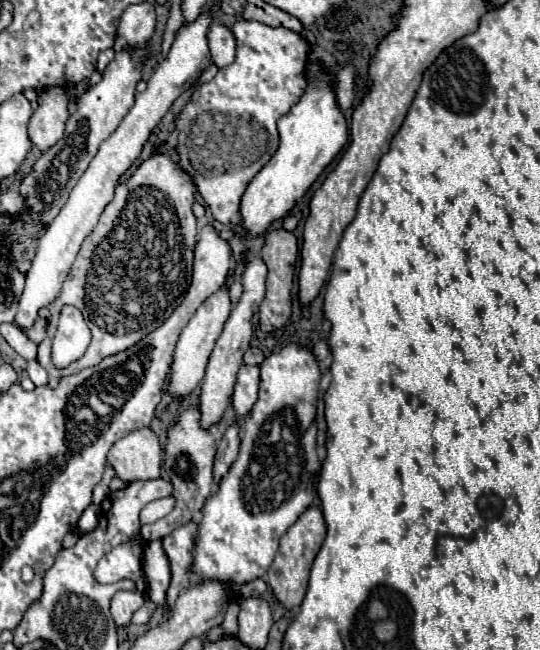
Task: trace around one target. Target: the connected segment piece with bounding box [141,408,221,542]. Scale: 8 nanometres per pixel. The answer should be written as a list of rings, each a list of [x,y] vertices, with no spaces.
[[[187,408],[185,412],[179,414],[177,424],[173,424],[167,430],[167,444],[165,444],[165,466],[163,466],[163,474],[171,480],[173,484],[173,496],[177,500],[175,508],[171,510],[171,514],[167,514],[165,518],[153,522],[153,524],[145,524],[141,526],[141,536],[143,540],[151,542],[151,540],[163,540],[167,534],[171,534],[175,528],[191,522],[193,512],[201,510],[203,502],[207,496],[211,496],[213,492],[213,458],[215,458],[215,450],[219,446],[221,440],[221,430],[217,426],[203,430],[199,426],[199,408]]]

